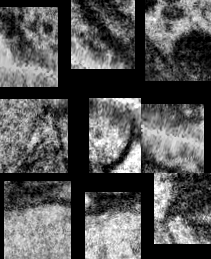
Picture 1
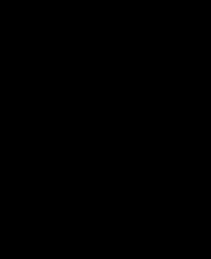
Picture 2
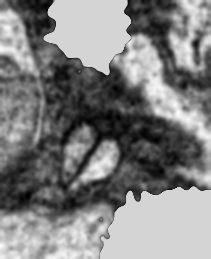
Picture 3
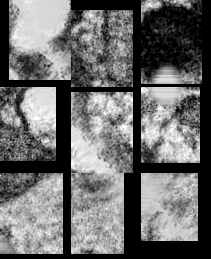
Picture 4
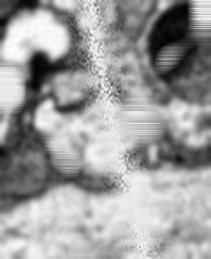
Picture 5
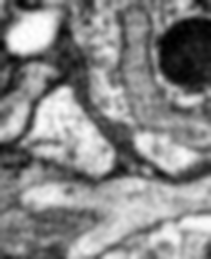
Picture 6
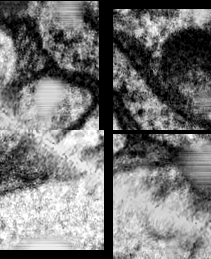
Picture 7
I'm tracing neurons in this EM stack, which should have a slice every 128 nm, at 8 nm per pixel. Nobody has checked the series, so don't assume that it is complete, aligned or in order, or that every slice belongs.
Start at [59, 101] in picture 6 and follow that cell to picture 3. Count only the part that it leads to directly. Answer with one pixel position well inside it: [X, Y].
[103, 161]

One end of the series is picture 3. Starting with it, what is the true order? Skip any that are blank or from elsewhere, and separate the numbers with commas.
3, 1, 7, 5, 4, 6

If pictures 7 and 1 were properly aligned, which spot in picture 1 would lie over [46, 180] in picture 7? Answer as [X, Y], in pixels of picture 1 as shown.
[49, 197]

